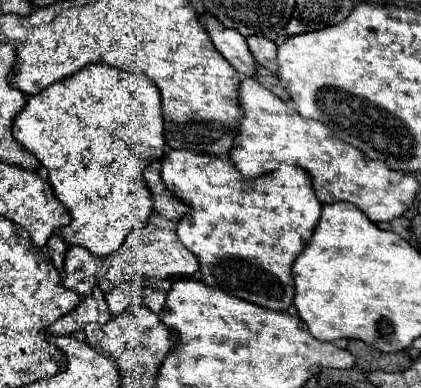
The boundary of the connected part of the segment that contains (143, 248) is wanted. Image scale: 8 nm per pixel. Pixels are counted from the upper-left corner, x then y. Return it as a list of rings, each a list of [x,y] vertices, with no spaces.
[[[146,167],[144,177],[150,187],[152,201],[154,201],[154,209],[152,209],[152,215],[148,217],[148,223],[142,229],[132,229],[126,235],[126,241],[122,243],[122,247],[106,257],[96,257],[86,247],[72,245],[64,257],[63,287],[73,290],[82,297],[84,296],[84,281],[90,283],[90,287],[91,285],[100,287],[104,293],[108,293],[112,287],[124,281],[132,281],[136,277],[160,281],[160,279],[168,279],[174,275],[192,277],[198,271],[198,257],[192,251],[188,251],[176,237],[176,225],[188,213],[188,205],[184,205],[166,189],[156,169]]]

